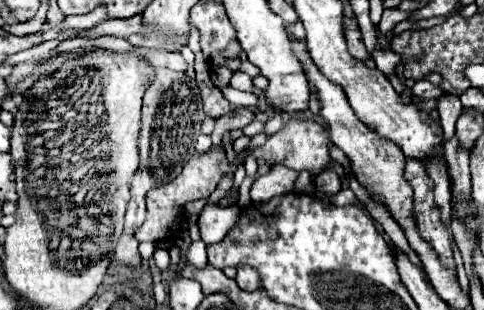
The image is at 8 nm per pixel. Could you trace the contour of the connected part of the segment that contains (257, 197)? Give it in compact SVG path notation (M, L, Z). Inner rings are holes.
M272 166L272 170L266 176L258 176L250 188L250 198L254 204L264 204L266 200L272 200L274 196L290 194L294 190L294 180L298 172L286 168L286 166Z

